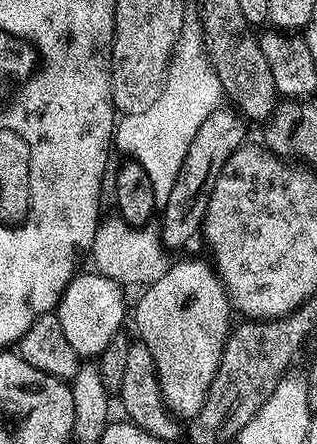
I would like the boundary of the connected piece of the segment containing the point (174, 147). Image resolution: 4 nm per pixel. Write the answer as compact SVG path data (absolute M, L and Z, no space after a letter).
M187 31L178 40L160 98L156 98L144 114L122 116L114 129L113 147L117 151L119 148L126 158L145 170L159 206L168 202L176 174L180 174L180 166L184 166L184 154L188 154L188 146L192 146L192 138L196 138L196 130L200 130L200 122L204 122L204 118L217 110L224 100L220 78L210 64L203 37L195 32Z

